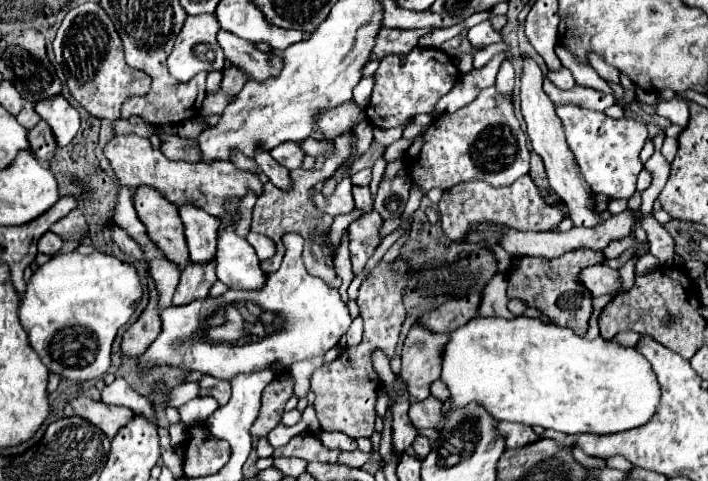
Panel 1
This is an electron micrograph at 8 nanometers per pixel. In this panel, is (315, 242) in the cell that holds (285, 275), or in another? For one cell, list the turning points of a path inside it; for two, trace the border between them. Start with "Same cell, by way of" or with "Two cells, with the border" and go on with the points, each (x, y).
Two cells, with the border (297, 234), (304, 238), (305, 244), (303, 245), (303, 253), (301, 253), (301, 257), (303, 258), (303, 263), (305, 264), (306, 270), (312, 276)

